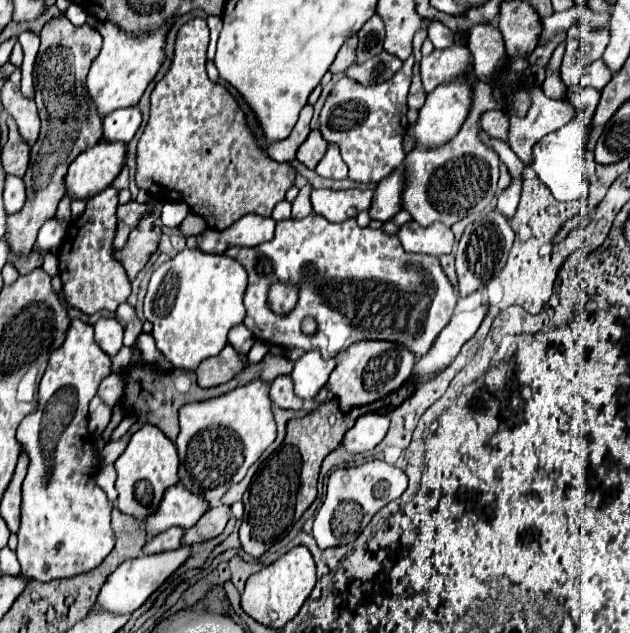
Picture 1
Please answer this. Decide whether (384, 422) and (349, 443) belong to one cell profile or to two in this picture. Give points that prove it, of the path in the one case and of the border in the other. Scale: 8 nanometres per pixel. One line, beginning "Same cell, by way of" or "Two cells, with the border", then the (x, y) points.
Same cell, by way of (351, 445)

